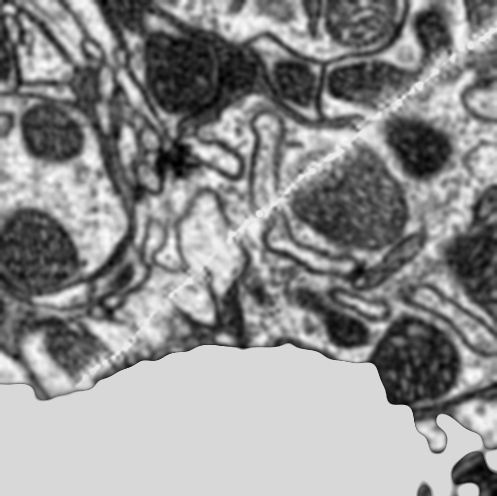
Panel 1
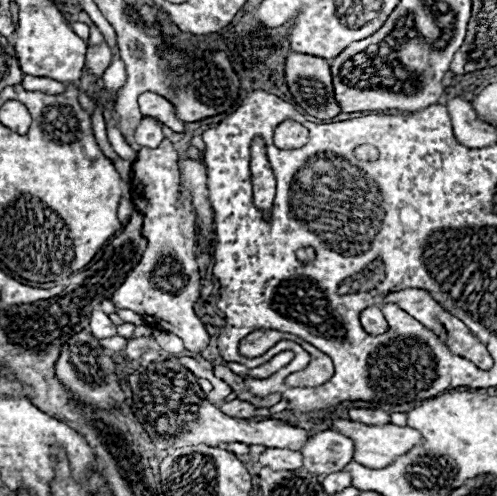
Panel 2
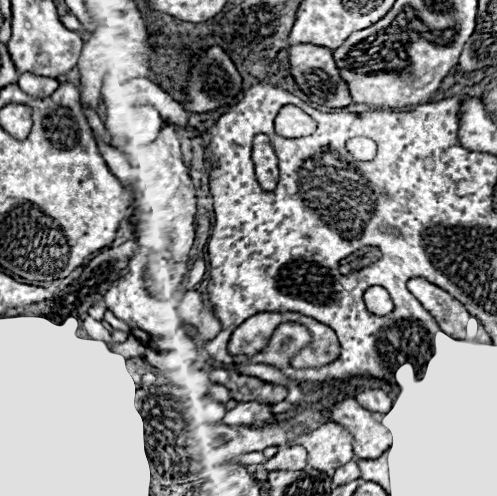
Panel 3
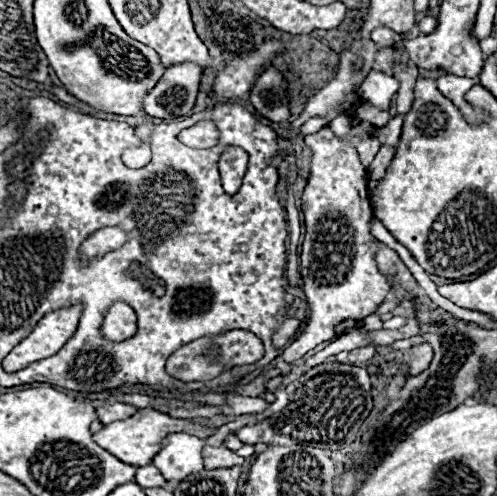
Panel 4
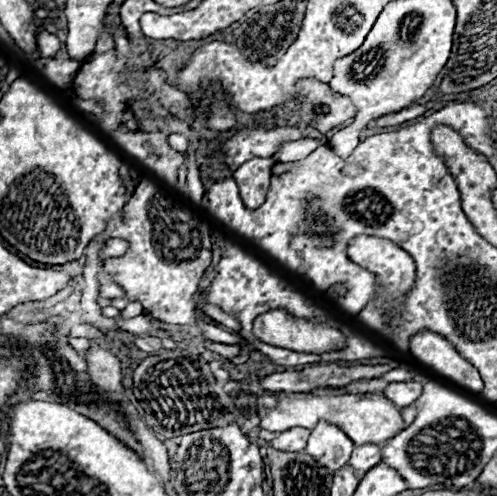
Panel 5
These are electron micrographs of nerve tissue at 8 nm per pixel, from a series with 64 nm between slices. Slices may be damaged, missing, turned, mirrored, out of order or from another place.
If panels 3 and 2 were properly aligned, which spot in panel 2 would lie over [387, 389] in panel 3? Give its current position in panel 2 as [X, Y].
[386, 403]

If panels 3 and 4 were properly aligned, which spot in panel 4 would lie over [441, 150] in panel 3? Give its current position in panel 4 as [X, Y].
[52, 148]

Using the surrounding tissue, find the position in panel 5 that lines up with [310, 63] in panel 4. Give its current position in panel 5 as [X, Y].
[179, 73]

